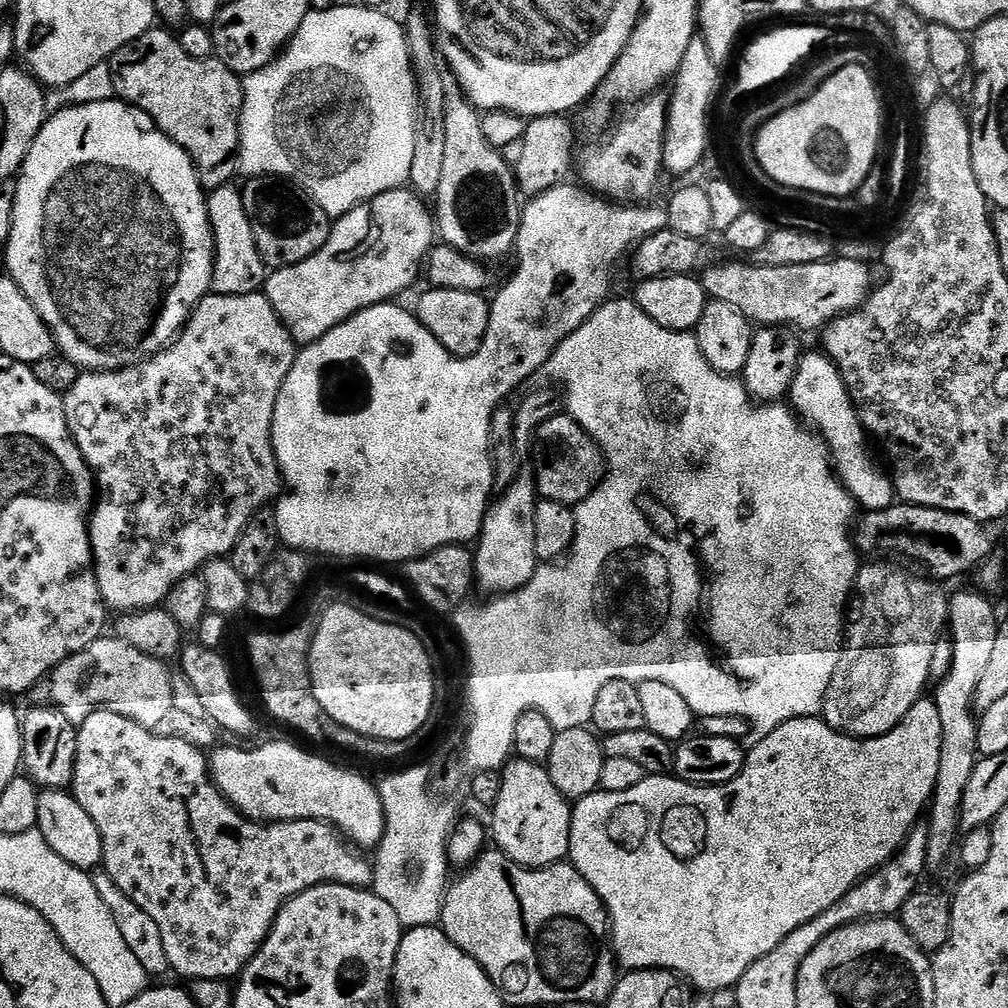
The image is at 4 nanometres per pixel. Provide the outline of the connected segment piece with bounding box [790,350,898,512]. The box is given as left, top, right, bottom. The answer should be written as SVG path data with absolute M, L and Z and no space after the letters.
M805 351L801 355L800 365L790 389L790 404L822 437L836 475L861 509L869 512L886 510L891 504L897 503L896 487L892 485L891 475L876 465L876 460L868 449L869 437L856 412L856 404L850 398L846 382L836 363L824 355L823 351Z

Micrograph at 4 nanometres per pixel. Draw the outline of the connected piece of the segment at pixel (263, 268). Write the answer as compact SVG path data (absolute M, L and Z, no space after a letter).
M229 182L207 193L208 213L212 233L216 239L211 291L217 296L241 296L260 292L270 275L270 269L258 250L258 242L254 242L254 230L250 226L250 218L246 218L244 193L234 185L235 183Z

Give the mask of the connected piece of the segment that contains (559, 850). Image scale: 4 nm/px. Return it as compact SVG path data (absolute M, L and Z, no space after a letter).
M509 759L500 778L502 794L490 809L490 840L505 856L523 868L548 868L569 859L572 850L573 805L550 782L550 774L543 764Z

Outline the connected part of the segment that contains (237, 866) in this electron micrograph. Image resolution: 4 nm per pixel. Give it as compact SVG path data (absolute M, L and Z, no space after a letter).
M107 707L97 708L78 727L76 734L78 754L70 791L82 806L82 810L86 810L90 818L94 818L94 826L98 826L98 834L102 834L103 871L114 880L114 884L122 890L123 894L126 894L126 897L133 900L135 906L141 907L154 920L159 933L162 934L162 944L165 947L166 958L169 960L169 969L173 973L176 971L178 975L185 976L188 982L231 981L231 976L232 979L239 977L244 967L251 963L260 949L264 947L268 935L272 933L272 927L276 925L282 906L288 900L293 900L307 888L313 888L319 884L341 884L351 888L366 889L373 887L372 864L364 857L367 855L353 850L349 841L341 836L331 824L322 820L285 820L265 826L263 823L248 819L217 790L210 775L210 760L207 755L203 756L190 741L183 740L180 736L156 735L160 734L153 734L129 717L120 716L119 713Z

